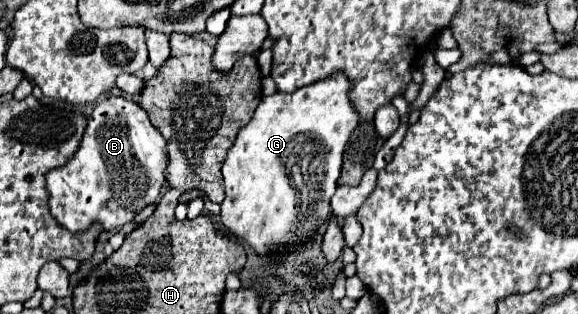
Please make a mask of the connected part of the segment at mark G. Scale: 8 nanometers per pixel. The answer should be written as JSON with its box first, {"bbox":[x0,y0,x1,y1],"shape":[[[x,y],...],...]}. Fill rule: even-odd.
{"bbox":[222,73,360,253],"shape":[[[344,73],[330,75],[294,93],[274,93],[262,97],[252,119],[238,131],[232,149],[222,165],[226,197],[222,201],[222,223],[242,237],[256,253],[270,253],[276,247],[288,247],[290,237],[312,235],[330,215],[330,197],[340,177],[344,145],[358,127],[360,117],[350,101],[352,83]]]}

